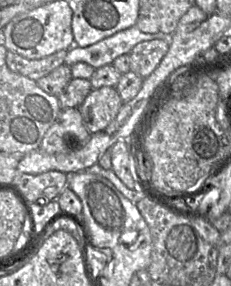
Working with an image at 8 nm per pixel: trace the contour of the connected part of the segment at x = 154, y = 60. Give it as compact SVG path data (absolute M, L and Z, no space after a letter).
M169 39L138 43L130 52L130 71L146 78L158 67L169 50Z

